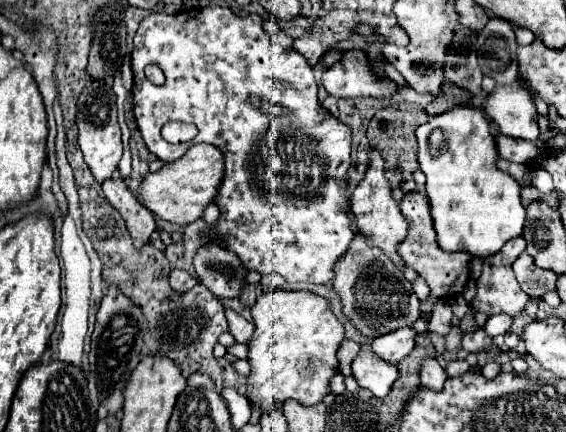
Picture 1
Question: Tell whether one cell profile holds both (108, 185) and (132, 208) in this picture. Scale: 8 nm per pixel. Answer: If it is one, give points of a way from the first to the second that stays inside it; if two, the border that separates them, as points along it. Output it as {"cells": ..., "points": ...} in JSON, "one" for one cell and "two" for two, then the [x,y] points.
{"cells":"one","points":[[116,187]]}

